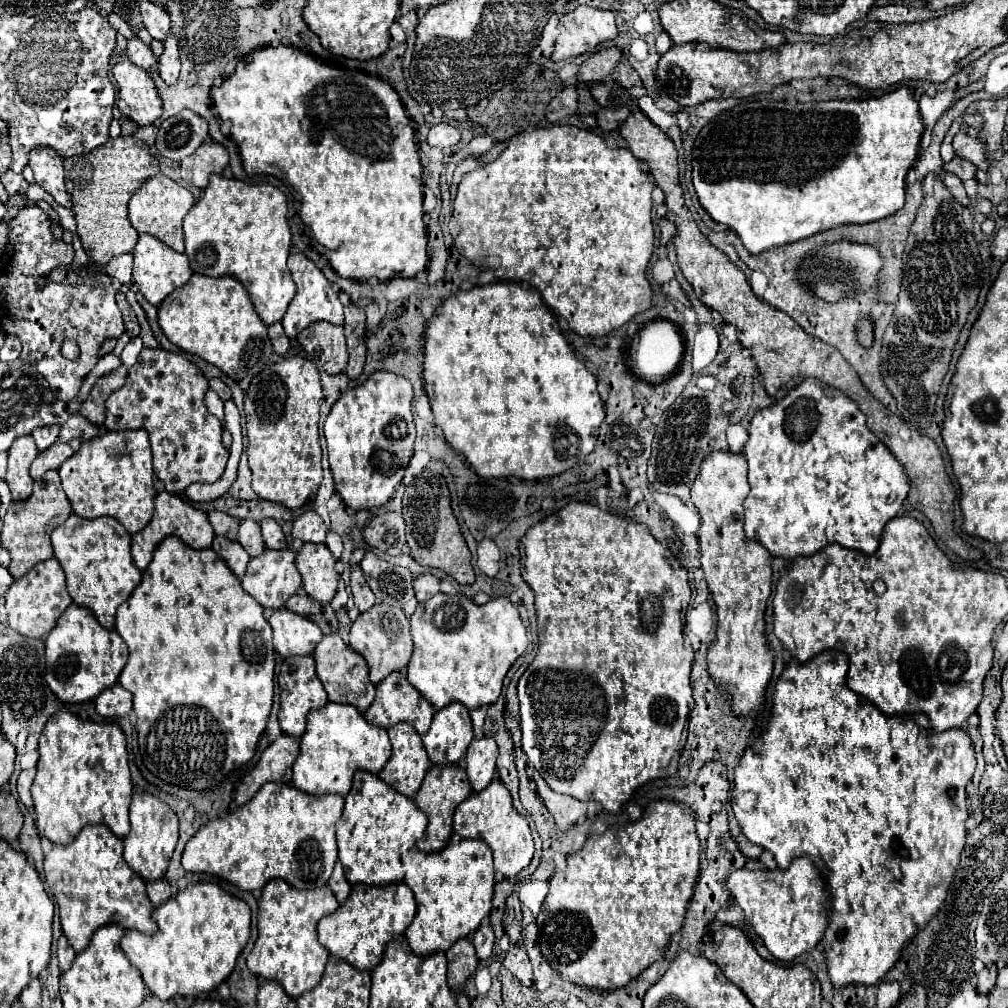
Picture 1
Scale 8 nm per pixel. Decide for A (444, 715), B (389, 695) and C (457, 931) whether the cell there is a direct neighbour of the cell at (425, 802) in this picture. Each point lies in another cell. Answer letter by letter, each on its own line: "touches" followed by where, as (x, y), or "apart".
A: touches (444, 764)
B: apart
C: touches (430, 852)

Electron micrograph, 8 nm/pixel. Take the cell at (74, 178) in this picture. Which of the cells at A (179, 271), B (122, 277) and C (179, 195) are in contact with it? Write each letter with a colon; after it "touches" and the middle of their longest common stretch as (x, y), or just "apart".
A: touches (135, 243)
B: touches (116, 256)
C: touches (131, 196)

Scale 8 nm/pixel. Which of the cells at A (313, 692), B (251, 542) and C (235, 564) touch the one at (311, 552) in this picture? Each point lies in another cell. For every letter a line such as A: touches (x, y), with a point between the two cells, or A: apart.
A: apart
B: apart
C: apart

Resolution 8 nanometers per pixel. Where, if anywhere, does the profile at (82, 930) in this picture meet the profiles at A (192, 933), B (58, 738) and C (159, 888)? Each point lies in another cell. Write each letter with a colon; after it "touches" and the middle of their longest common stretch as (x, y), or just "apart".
A: touches (144, 932)
B: touches (91, 824)
C: touches (147, 896)

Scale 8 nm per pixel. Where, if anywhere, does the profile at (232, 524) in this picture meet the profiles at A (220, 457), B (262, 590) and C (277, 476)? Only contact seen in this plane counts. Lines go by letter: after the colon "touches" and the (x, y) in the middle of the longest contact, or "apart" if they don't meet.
A: apart
B: apart
C: apart

